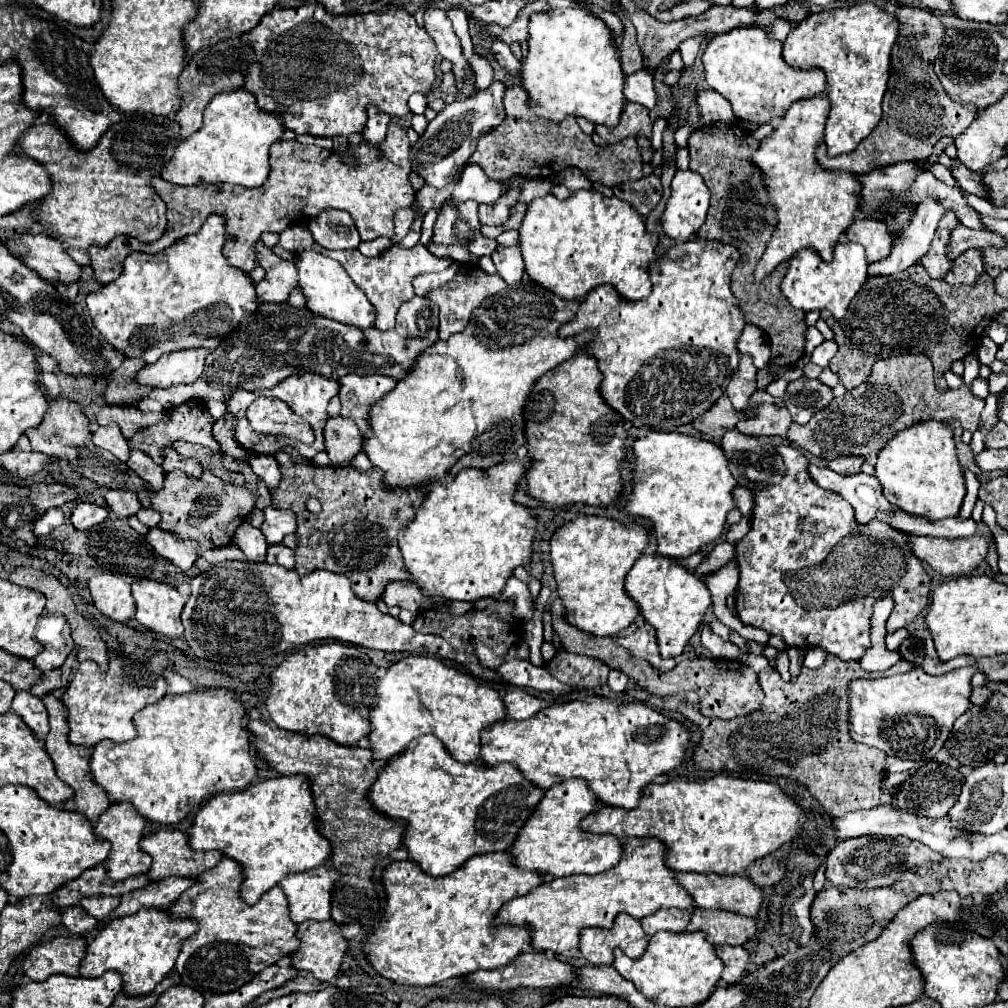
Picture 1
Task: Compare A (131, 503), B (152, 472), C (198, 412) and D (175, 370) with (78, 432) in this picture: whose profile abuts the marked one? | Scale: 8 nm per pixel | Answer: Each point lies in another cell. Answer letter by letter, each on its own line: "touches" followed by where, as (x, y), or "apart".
A: touches (123, 489)
B: touches (137, 475)
C: apart
D: apart

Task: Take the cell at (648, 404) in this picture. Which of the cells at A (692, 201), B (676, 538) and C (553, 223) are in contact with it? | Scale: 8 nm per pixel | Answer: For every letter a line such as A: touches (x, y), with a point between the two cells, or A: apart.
A: touches (686, 240)
B: touches (659, 431)
C: touches (623, 296)

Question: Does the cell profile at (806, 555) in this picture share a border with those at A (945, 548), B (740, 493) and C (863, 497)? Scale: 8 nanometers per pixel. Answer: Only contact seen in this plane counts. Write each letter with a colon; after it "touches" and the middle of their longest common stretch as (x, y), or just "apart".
A: touches (913, 551)
B: touches (754, 504)
C: touches (839, 494)

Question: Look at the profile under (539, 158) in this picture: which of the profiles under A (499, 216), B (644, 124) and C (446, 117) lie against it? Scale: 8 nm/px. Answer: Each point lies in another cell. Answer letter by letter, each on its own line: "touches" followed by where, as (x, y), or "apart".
A: touches (516, 175)
B: touches (623, 139)
C: touches (492, 128)

